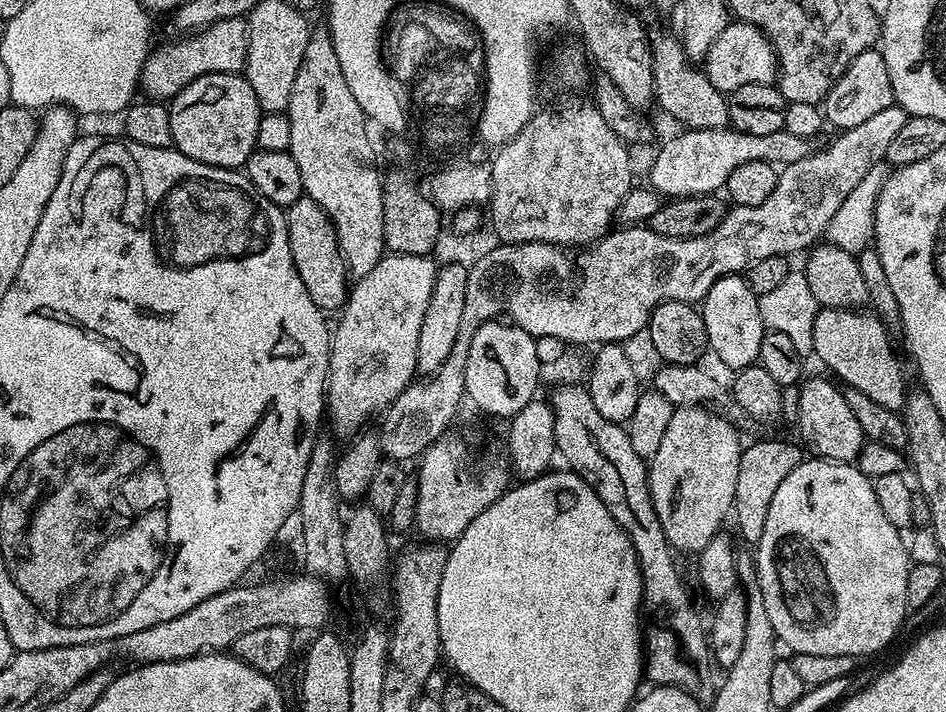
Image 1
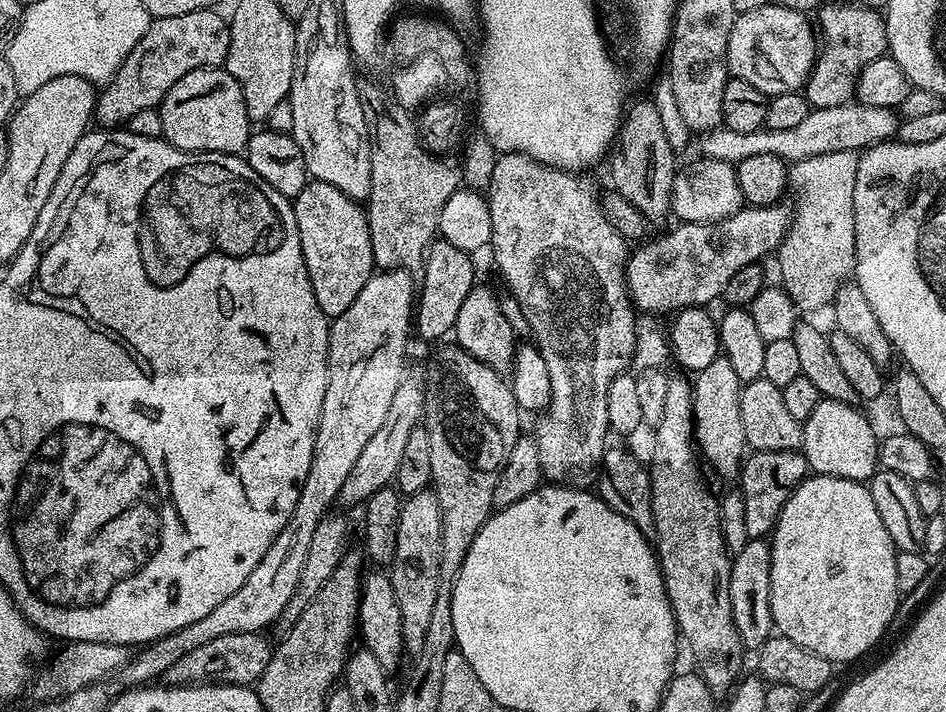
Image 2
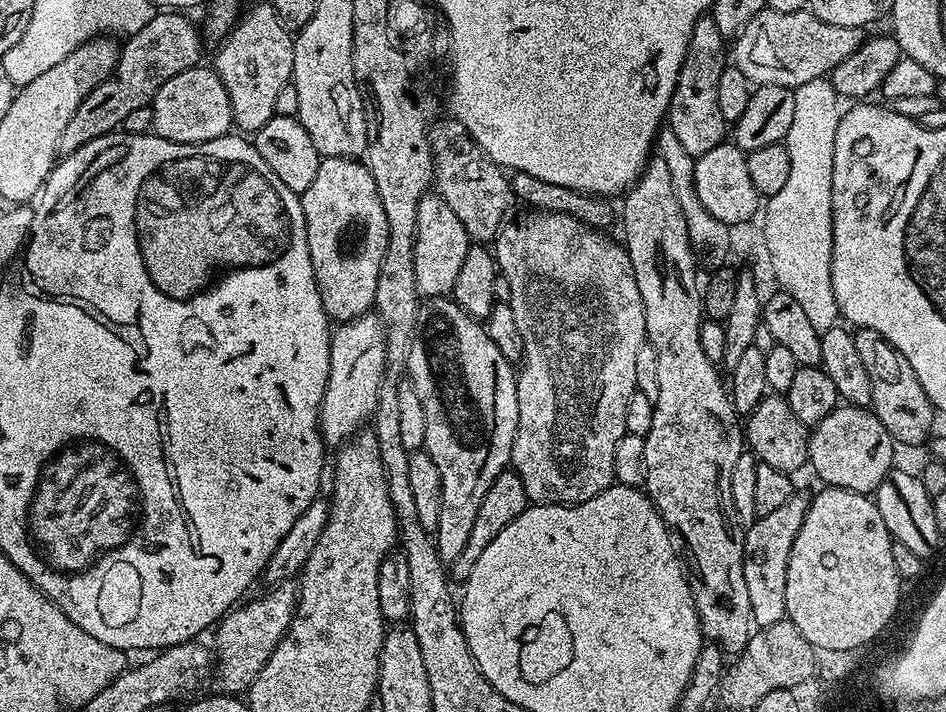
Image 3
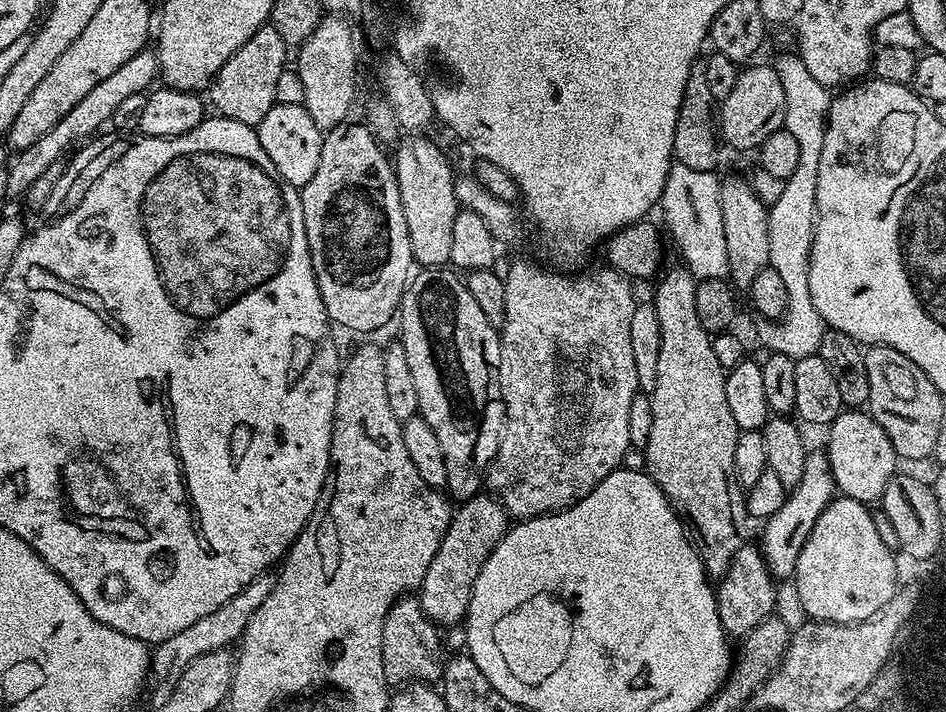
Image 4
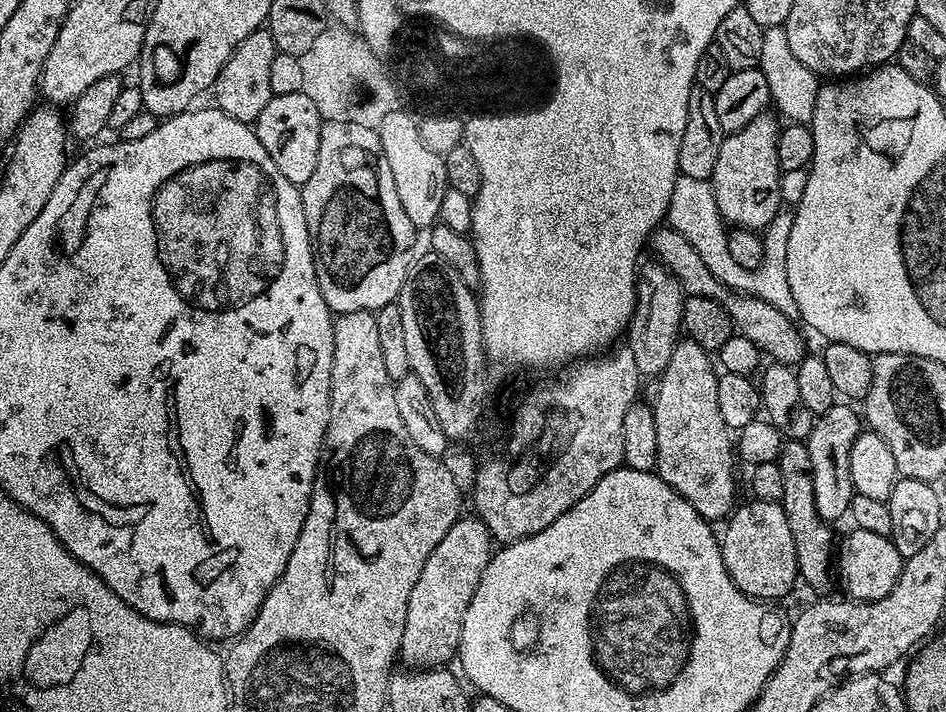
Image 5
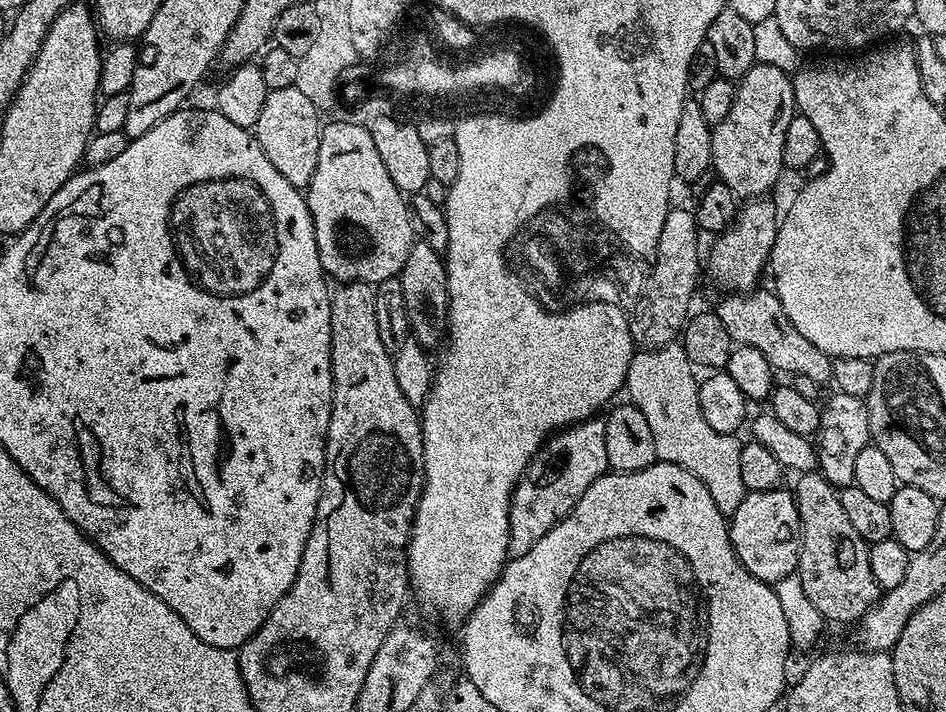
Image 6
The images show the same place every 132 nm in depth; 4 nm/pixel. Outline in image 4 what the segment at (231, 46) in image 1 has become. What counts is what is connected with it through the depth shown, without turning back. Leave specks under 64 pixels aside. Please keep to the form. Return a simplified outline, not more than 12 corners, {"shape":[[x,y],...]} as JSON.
{"shape":[[155,51],[134,54],[98,82],[8,168],[23,197],[63,152],[95,137],[130,94],[157,83]]}

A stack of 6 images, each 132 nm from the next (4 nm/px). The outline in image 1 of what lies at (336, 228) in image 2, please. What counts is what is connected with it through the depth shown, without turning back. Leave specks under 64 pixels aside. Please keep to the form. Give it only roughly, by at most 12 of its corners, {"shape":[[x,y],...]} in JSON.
{"shape":[[309,196],[288,207],[290,254],[325,314],[350,277],[330,218]]}

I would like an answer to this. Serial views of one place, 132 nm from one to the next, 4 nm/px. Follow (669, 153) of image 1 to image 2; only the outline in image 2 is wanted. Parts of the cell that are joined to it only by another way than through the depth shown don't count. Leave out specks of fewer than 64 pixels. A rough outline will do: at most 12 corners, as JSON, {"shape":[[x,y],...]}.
{"shape":[[859,102],[811,109],[793,129],[719,127],[707,159],[755,154],[796,163],[890,140],[899,115]]}

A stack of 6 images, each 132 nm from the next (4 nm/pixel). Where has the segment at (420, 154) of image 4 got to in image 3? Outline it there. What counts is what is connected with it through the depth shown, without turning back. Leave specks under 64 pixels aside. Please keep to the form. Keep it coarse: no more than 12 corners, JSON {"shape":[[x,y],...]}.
{"shape":[[439,192],[418,202],[414,278],[421,297],[451,293],[469,247]]}

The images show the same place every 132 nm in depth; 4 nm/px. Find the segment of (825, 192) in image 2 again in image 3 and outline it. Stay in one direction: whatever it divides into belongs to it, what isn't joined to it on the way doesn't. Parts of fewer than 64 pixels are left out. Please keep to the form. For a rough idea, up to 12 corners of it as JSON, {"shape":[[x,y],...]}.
{"shape":[[794,90],[790,179],[765,203],[779,285],[820,333],[832,285],[834,134],[842,98]]}

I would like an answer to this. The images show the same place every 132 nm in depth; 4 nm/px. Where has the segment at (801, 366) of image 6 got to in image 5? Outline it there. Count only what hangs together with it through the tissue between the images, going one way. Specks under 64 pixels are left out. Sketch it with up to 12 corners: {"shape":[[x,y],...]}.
{"shape":[[671,226],[650,237],[653,257],[685,297],[718,301],[739,335],[793,366],[806,355],[797,321],[720,284]]}

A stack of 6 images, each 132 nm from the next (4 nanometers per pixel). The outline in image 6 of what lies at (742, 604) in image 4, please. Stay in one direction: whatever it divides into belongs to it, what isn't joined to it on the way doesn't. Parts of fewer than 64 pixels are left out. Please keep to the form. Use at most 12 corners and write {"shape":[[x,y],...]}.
{"shape":[[786,488],[745,491],[728,533],[771,584],[800,561],[800,515]]}

